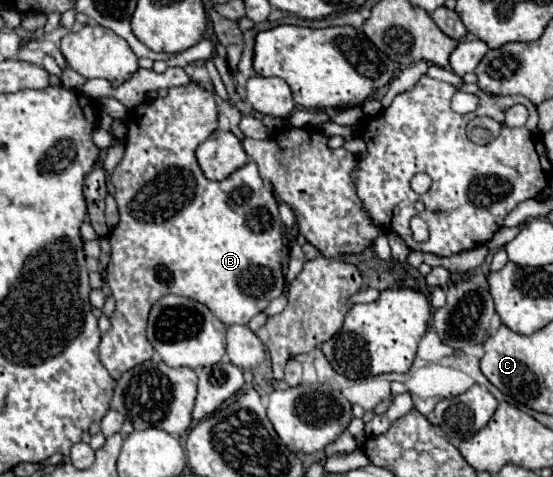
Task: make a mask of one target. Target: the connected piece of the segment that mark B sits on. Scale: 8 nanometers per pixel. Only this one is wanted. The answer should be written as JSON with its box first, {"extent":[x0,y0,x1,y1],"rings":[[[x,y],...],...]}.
{"extent":[100,82,282,380],"rings":[[[196,82],[170,88],[166,98],[144,102],[128,114],[126,152],[110,174],[116,188],[116,204],[120,222],[108,234],[112,252],[108,262],[108,286],[116,300],[116,310],[110,316],[110,330],[102,334],[100,362],[118,380],[126,370],[152,358],[154,350],[144,336],[146,320],[152,304],[164,294],[196,298],[208,306],[216,318],[228,324],[248,324],[252,316],[268,308],[282,294],[282,220],[272,192],[264,186],[258,166],[248,162],[232,174],[232,182],[210,182],[194,156],[196,146],[204,142],[218,126],[218,108],[214,94]]]}

